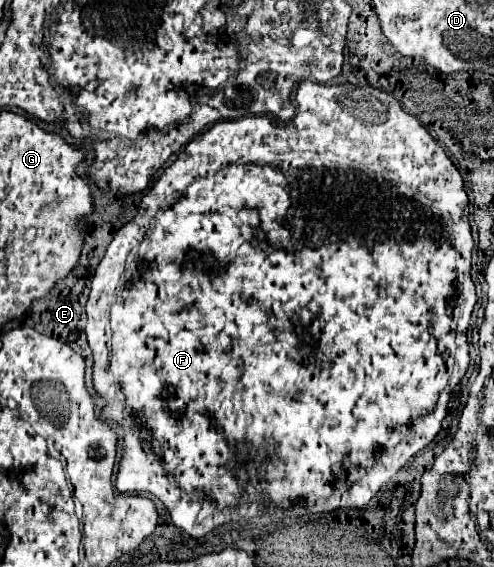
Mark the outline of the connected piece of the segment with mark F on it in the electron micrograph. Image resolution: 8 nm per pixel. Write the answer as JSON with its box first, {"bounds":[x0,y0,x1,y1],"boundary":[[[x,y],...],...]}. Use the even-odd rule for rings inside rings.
{"bounds":[87,81,477,537],"boundary":[[[301,81],[297,95],[295,95],[295,117],[285,123],[277,125],[277,121],[269,115],[255,115],[255,117],[241,117],[233,121],[219,121],[209,131],[201,133],[197,139],[185,145],[185,149],[177,155],[177,161],[169,165],[161,177],[157,177],[149,191],[143,195],[139,203],[137,215],[127,221],[113,237],[105,257],[101,259],[99,267],[95,269],[91,293],[87,301],[87,343],[93,351],[93,387],[95,391],[105,399],[103,417],[107,421],[117,423],[123,429],[123,459],[119,463],[117,473],[117,489],[121,493],[151,493],[163,501],[163,505],[169,509],[171,521],[175,527],[187,531],[191,537],[203,537],[217,529],[219,525],[225,525],[233,521],[233,517],[249,511],[251,519],[265,517],[273,513],[281,513],[283,509],[291,515],[307,515],[307,513],[327,513],[335,509],[347,509],[347,507],[365,507],[375,493],[423,447],[427,447],[435,435],[441,431],[441,423],[447,415],[447,403],[451,399],[451,393],[455,391],[457,383],[463,379],[467,367],[469,367],[469,351],[467,351],[467,327],[471,319],[471,311],[477,303],[475,297],[475,285],[471,279],[471,252],[474,241],[471,236],[469,223],[469,199],[463,189],[463,177],[457,171],[457,167],[451,163],[451,159],[445,155],[441,145],[429,135],[429,131],[409,113],[405,113],[399,105],[399,101],[371,85],[319,85],[311,81]],[[313,347],[319,347],[319,353],[313,351]]]}

